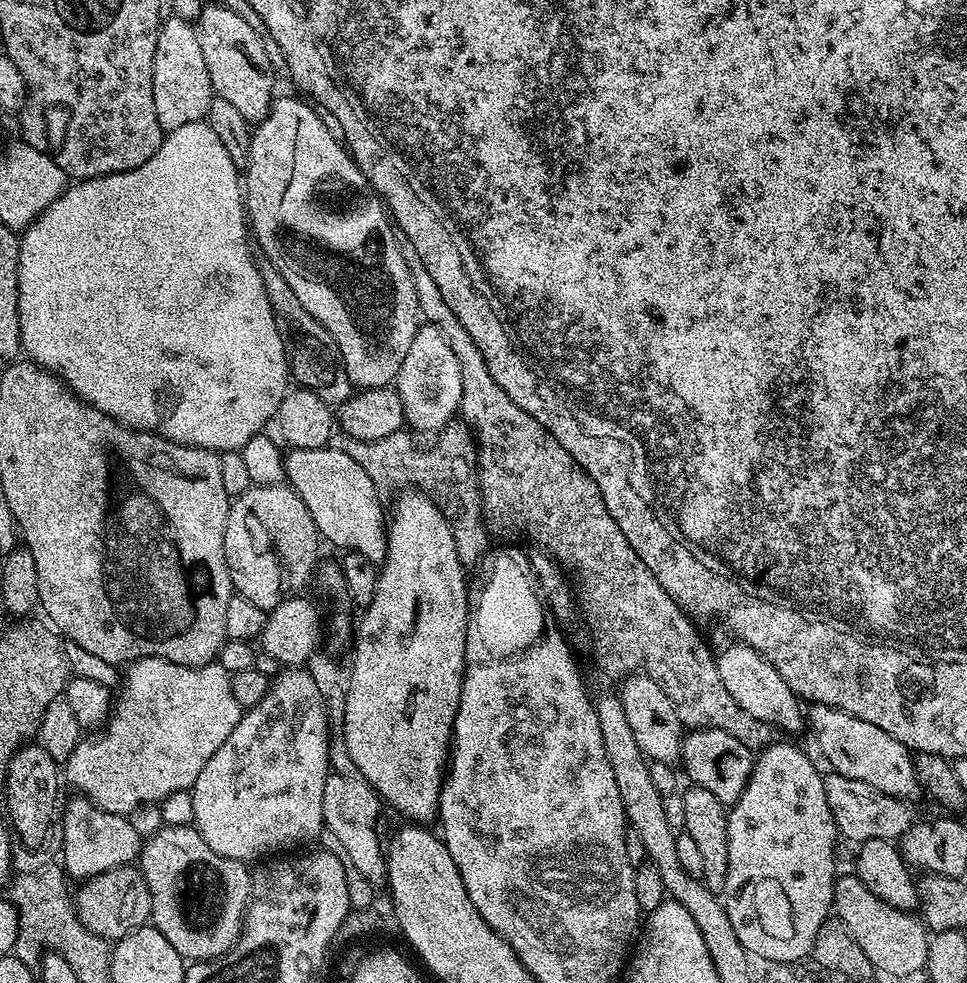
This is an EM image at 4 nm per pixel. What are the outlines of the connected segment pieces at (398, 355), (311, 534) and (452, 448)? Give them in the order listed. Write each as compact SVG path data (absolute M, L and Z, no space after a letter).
M277 95L266 118L252 128L248 166L242 180L250 232L268 255L269 265L294 290L298 302L326 326L340 348L353 386L360 390L387 388L395 381L416 329L422 324L418 294L400 253L393 221L380 197L369 188L362 170L352 161L352 153L334 138L329 121L308 104L292 96Z
M287 483L257 484L246 490L246 494L235 497L228 505L224 553L226 566L230 570L230 582L235 595L254 602L254 606L262 606L266 613L280 605L285 597L291 598L303 593L303 588L313 583L321 559L320 544L322 537L314 526L314 518L310 518L310 510L306 510L306 502L302 502L300 495L294 488L289 488Z
M455 420L447 424L437 435L434 442L436 445L426 449L424 456L416 449L416 444L411 438L413 439L404 430L394 433L394 444L400 444L402 449L402 455L396 456L396 467L402 470L402 474L408 476L413 485L431 494L440 505L451 523L458 558L466 570L472 570L472 567L479 562L480 555L488 548L488 532L490 533L479 498L480 487L474 434L463 421Z

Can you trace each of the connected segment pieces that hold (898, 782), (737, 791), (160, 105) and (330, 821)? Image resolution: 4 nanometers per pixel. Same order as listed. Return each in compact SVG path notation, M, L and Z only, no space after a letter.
M812 704L807 709L806 720L810 725L810 732L816 735L816 744L820 747L822 755L828 759L828 768L833 772L842 774L846 778L854 778L854 782L866 782L874 786L874 790L882 790L882 794L897 796L900 800L911 801L912 796L922 792L920 778L916 773L916 762L913 753L898 738L886 734L886 730L878 730L874 722L866 722L849 712L831 708L825 704Z
M701 728L692 730L685 735L682 765L691 783L702 790L710 790L718 802L726 806L734 805L746 790L746 782L752 773L754 763L753 749L742 746L734 734L726 734L726 730L717 728Z
M172 14L161 23L158 42L154 50L154 114L158 114L158 122L163 126L165 133L178 130L178 126L186 126L190 122L204 120L208 114L210 102L214 93L210 86L210 74L206 74L206 58L202 58L202 46L198 46L198 34L193 21L184 20Z
M330 774L326 778L326 790L322 798L324 807L324 827L339 837L339 842L347 851L347 856L355 868L372 883L380 886L386 880L386 848L380 845L376 827L380 824L382 801L376 791L359 775L342 777Z

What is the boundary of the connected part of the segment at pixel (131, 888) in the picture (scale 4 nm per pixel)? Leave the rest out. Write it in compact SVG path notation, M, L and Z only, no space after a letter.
M121 866L83 881L76 892L74 916L86 930L115 942L128 936L135 928L145 927L152 918L152 895L139 867Z

